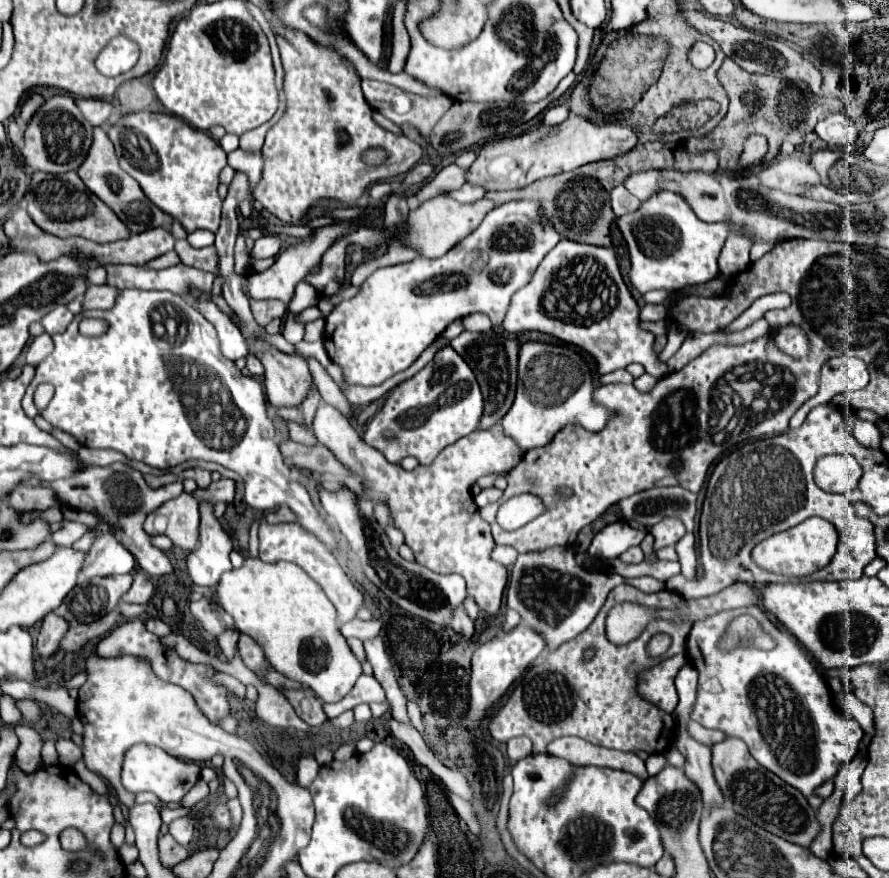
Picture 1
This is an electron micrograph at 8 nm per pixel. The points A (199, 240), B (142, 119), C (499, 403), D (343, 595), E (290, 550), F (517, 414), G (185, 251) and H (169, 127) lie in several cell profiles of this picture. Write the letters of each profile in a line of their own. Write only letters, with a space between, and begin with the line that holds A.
A
B H
C
D E
F
G

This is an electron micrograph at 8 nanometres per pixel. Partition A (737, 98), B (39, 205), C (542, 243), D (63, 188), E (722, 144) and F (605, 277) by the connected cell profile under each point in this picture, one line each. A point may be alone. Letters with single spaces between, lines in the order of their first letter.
A E
B D
C
F

